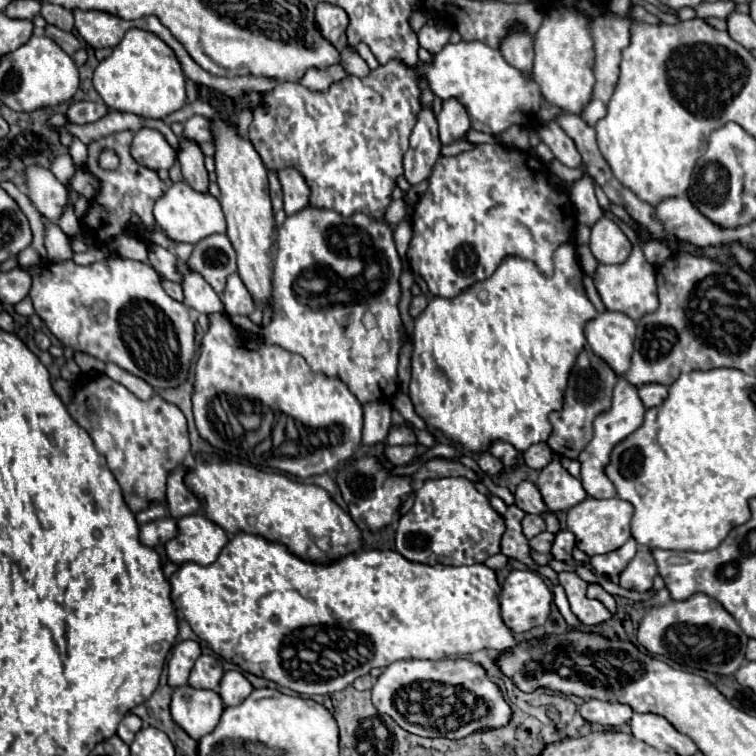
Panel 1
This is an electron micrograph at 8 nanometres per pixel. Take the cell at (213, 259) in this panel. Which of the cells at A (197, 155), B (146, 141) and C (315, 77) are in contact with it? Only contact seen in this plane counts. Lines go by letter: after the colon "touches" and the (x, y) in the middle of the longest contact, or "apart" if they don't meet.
A: apart
B: apart
C: apart

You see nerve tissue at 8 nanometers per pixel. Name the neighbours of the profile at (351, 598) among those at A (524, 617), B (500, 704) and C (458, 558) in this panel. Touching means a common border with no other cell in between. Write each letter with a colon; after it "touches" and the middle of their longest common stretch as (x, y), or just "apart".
A: touches (500, 613)
B: touches (416, 658)
C: touches (437, 562)

